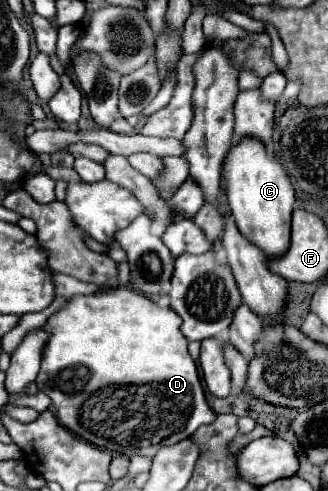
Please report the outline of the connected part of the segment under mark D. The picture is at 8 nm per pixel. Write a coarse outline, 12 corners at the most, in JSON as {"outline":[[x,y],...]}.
{"outline":[[76,295],[36,385],[60,423],[154,457],[216,419],[170,307]]}

